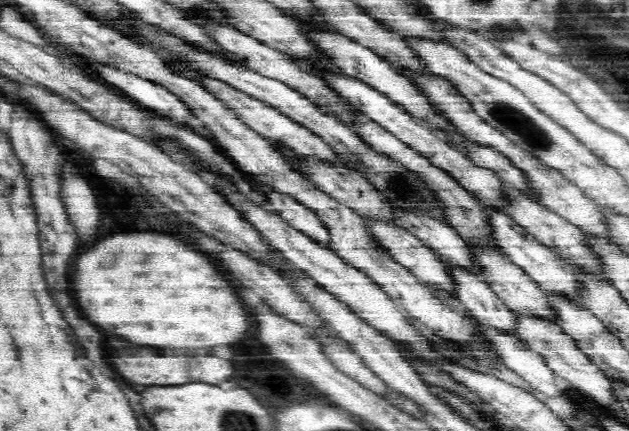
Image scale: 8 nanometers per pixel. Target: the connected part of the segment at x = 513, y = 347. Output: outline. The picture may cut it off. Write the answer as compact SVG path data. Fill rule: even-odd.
M484 328L485 335L493 339L495 350L501 353L507 367L523 377L534 388L548 397L565 396L565 391L554 384L553 371L541 355L529 348L527 341L516 336L504 335L494 329Z

